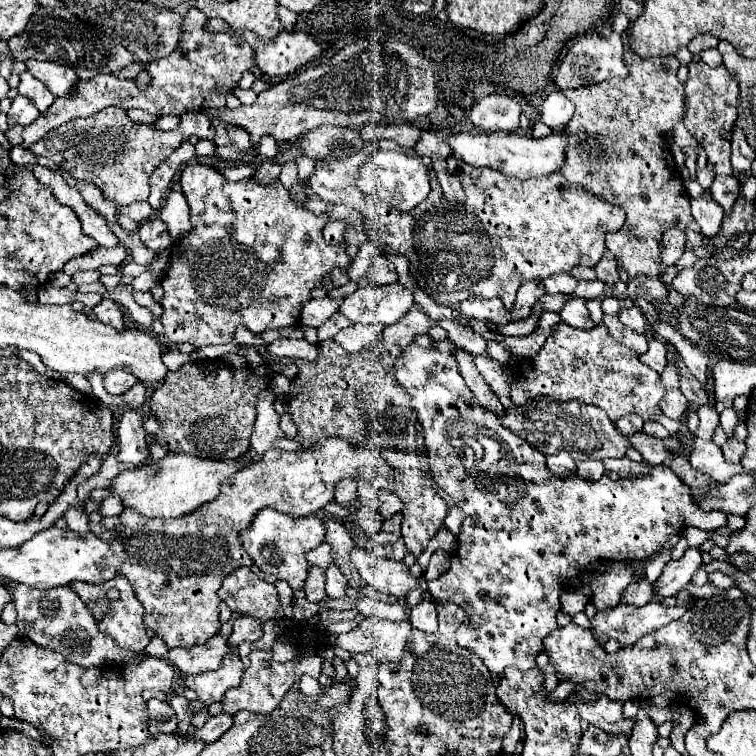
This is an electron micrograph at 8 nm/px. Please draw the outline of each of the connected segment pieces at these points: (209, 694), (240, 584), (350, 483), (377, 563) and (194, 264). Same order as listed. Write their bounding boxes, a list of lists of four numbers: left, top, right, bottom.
[[186,652,246,706],[218,566,280,624],[334,480,358,508],[350,548,428,598],[162,166,400,346]]

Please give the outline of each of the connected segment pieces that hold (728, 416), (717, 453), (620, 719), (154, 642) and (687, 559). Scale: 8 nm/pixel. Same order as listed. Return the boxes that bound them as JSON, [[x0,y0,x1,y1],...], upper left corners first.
[[720,408,738,438],[687,411,744,482],[568,692,636,736],[146,638,168,658],[654,548,702,600]]

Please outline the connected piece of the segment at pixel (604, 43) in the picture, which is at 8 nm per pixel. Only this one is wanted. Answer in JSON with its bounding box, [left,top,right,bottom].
[554,32,628,90]

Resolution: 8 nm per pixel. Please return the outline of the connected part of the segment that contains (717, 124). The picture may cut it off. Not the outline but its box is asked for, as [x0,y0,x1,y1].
[684,62,738,176]

